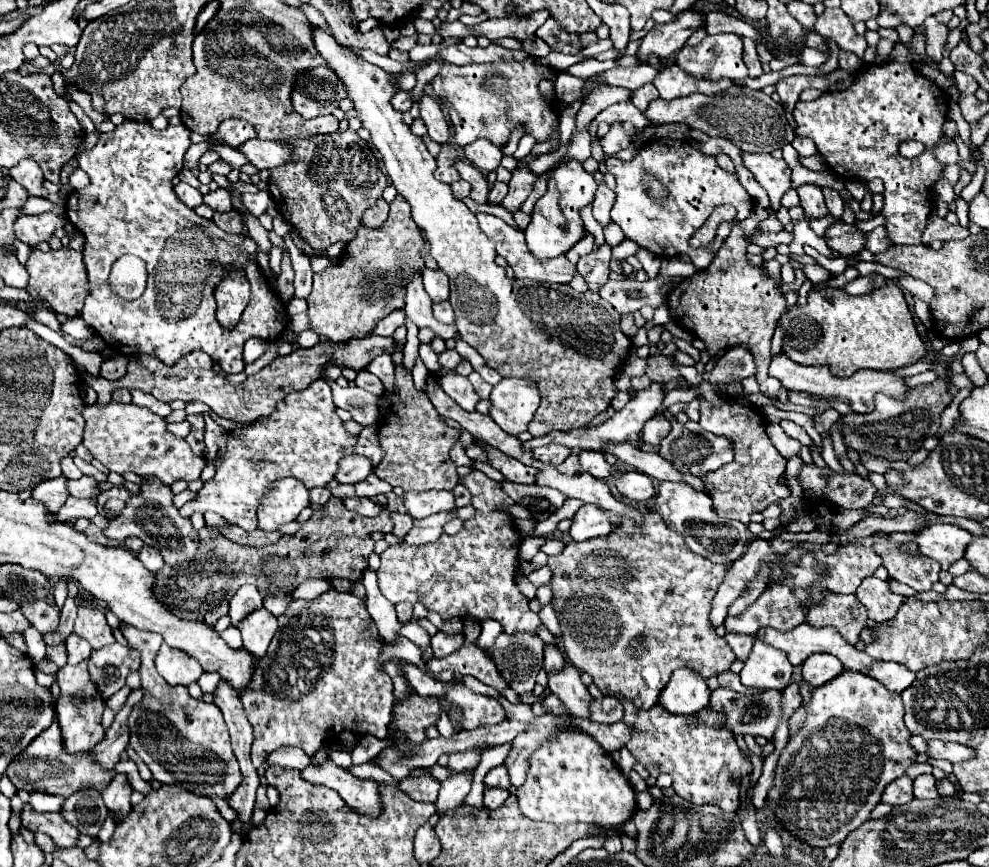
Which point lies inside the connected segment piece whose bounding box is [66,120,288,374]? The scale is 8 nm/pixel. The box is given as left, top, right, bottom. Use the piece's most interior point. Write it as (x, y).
(129, 207)

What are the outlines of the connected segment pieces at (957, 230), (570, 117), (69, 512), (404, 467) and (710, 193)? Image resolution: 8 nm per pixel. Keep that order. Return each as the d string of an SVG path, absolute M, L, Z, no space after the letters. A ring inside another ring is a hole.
M932 214L928 218L928 226L924 230L922 242L924 244L932 244L934 240L964 240L968 236L968 228L960 226L960 224L950 224L946 218L940 218L938 214Z
M575 101L564 109L560 115L559 122L559 132L560 132L560 141L559 144L553 148L551 151L557 150L560 146L567 144L572 136L572 133L575 128L575 118L578 111L581 108L581 102Z
M68 498L58 512L50 512L50 522L76 522L78 518L94 518L98 514L96 500Z
M394 364L394 368L394 390L384 392L376 402L380 408L376 422L378 440L384 450L376 476L390 486L400 486L402 490L452 490L458 484L458 474L456 464L450 460L450 446L460 440L462 430L442 422L426 392L414 386L412 374L404 368L404 364Z
M672 138L654 140L646 146L642 146L640 152L628 162L608 158L606 170L610 174L614 174L614 178L616 178L616 190L614 190L616 202L610 210L612 222L616 222L624 230L626 238L634 240L636 244L640 244L642 248L646 248L658 256L686 254L686 256L690 256L690 260L696 266L706 268L712 262L712 256L718 252L718 248L722 246L722 242L728 238L728 234L732 230L732 222L722 222L718 226L716 236L710 246L692 248L690 238L708 220L712 210L720 204L732 204L738 210L736 222L742 222L752 212L750 194L744 190L744 186L738 182L738 178L734 174L724 172L716 164L714 156L702 154L700 150L692 148L684 140L672 140ZM644 174L650 174L656 180L662 180L662 186L668 192L668 196L664 200L654 200L654 204L650 202L650 198L646 196L646 188L642 186ZM636 196L644 198L642 202L648 202L648 204L636 204Z

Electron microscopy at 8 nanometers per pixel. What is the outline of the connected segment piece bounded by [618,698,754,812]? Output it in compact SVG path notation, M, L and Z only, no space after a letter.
M618 700L624 706L624 724L632 726L632 738L626 748L652 778L670 774L676 794L692 804L714 804L724 812L738 810L740 782L754 766L740 752L734 734L730 734L726 726L718 726L718 718L714 718L710 710L698 712L698 722L694 722L694 716L674 716L660 704L650 710L640 710L630 700Z

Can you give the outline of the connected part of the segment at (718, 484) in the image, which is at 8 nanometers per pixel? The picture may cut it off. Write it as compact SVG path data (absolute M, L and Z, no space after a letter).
M700 398L700 426L712 434L728 436L734 440L734 462L718 468L716 472L700 476L704 488L708 490L714 510L722 520L738 520L742 524L750 522L750 514L762 512L766 506L774 504L778 498L790 496L790 490L778 482L780 474L786 468L784 456L774 448L770 438L766 436L762 414L754 404L744 398L730 398L720 408L710 408L710 404Z

